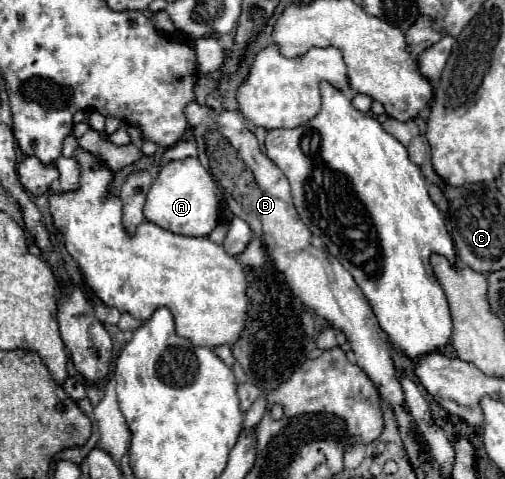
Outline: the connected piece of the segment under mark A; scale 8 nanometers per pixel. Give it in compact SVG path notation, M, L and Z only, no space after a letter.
M182 159L170 161L162 167L156 181L152 183L146 205L144 217L162 229L168 229L178 235L192 235L192 237L206 237L218 225L218 199L216 199L216 185L208 169L196 159Z

